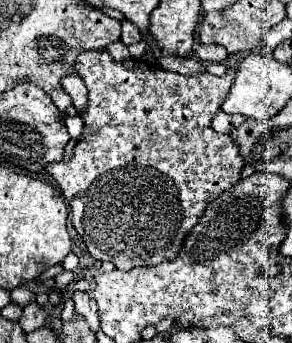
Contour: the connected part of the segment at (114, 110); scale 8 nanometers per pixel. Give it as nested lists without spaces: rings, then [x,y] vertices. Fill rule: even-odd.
[[[84,52],[78,62],[76,62],[76,74],[84,80],[86,88],[88,88],[88,106],[82,112],[82,120],[84,120],[84,132],[74,148],[74,156],[70,162],[58,162],[58,164],[48,164],[48,172],[54,176],[54,180],[58,182],[58,186],[62,188],[64,196],[70,202],[70,210],[72,210],[72,226],[76,228],[76,232],[82,236],[88,252],[92,258],[96,260],[108,260],[112,262],[116,268],[120,270],[130,270],[136,266],[156,266],[164,260],[174,260],[180,252],[180,246],[184,242],[184,238],[190,234],[190,230],[194,228],[194,224],[200,220],[200,216],[204,214],[206,206],[210,200],[214,200],[220,192],[230,190],[238,180],[240,180],[240,170],[244,166],[240,154],[238,154],[238,146],[232,142],[232,138],[228,134],[218,134],[212,130],[210,120],[212,114],[222,106],[222,102],[226,100],[226,94],[234,82],[234,74],[236,68],[228,66],[224,76],[212,76],[208,72],[202,72],[198,76],[182,76],[176,72],[168,72],[160,66],[148,66],[144,64],[144,60],[134,60],[134,58],[126,58],[122,62],[116,62],[108,56],[108,52]]]

